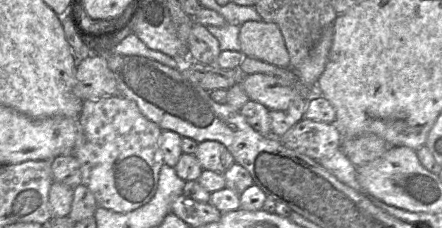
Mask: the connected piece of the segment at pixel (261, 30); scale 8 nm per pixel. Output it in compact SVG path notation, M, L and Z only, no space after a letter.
M246 21L240 29L239 43L245 56L281 68L290 65L284 38L275 23Z

